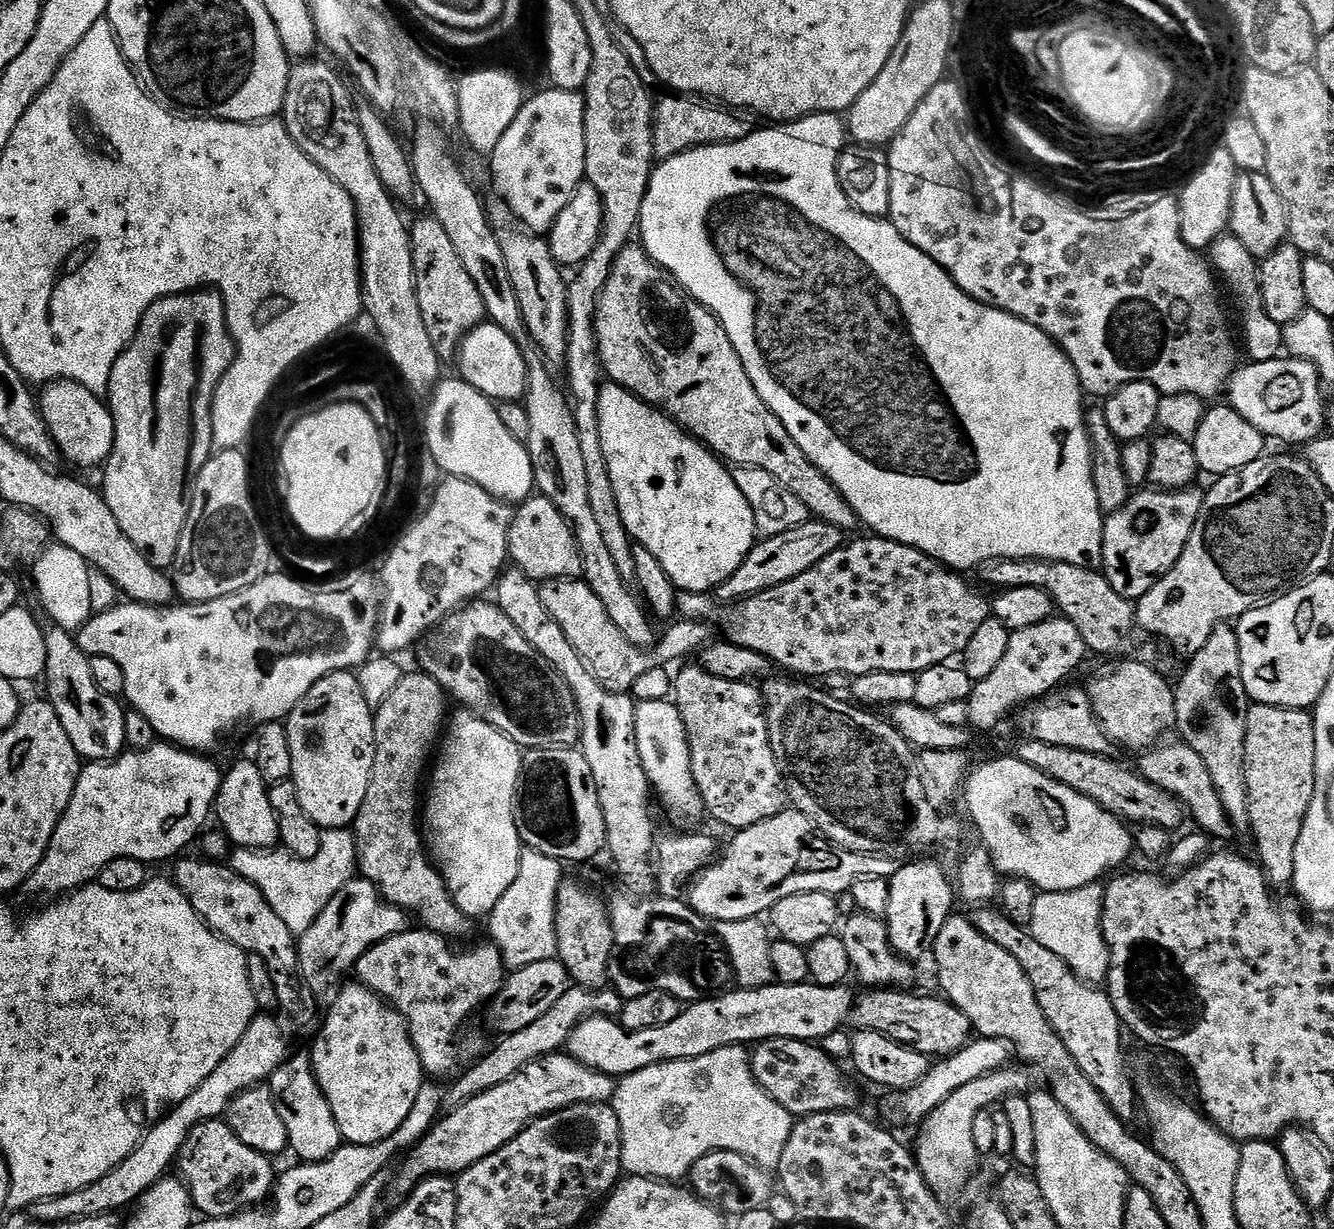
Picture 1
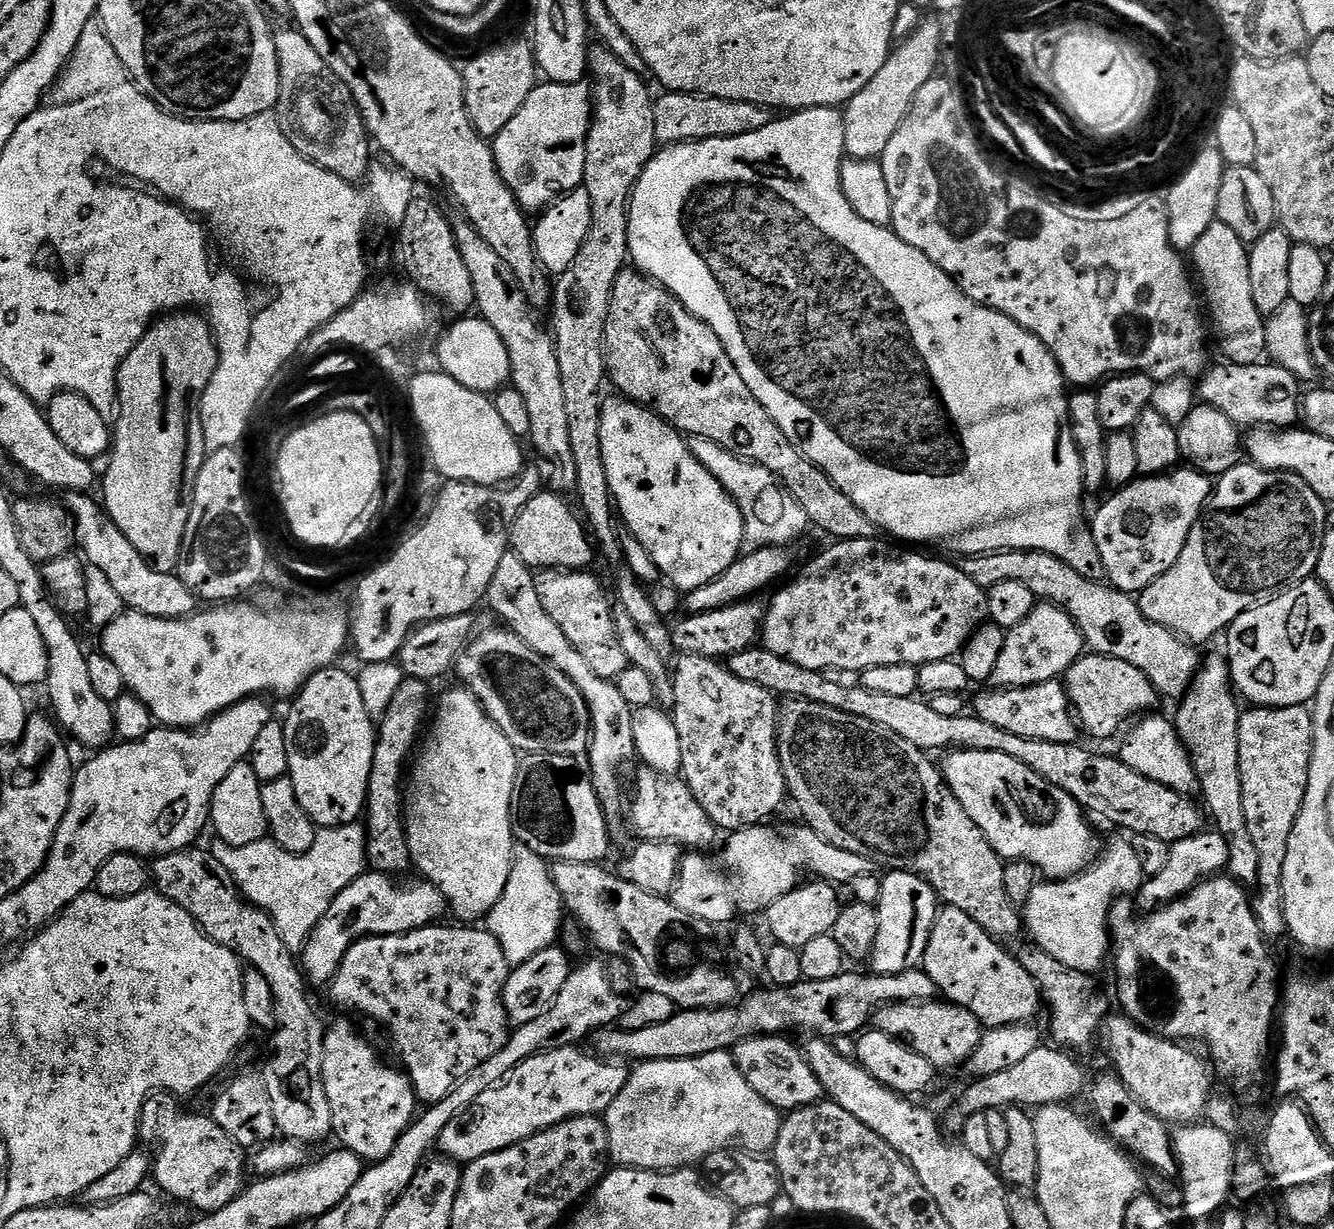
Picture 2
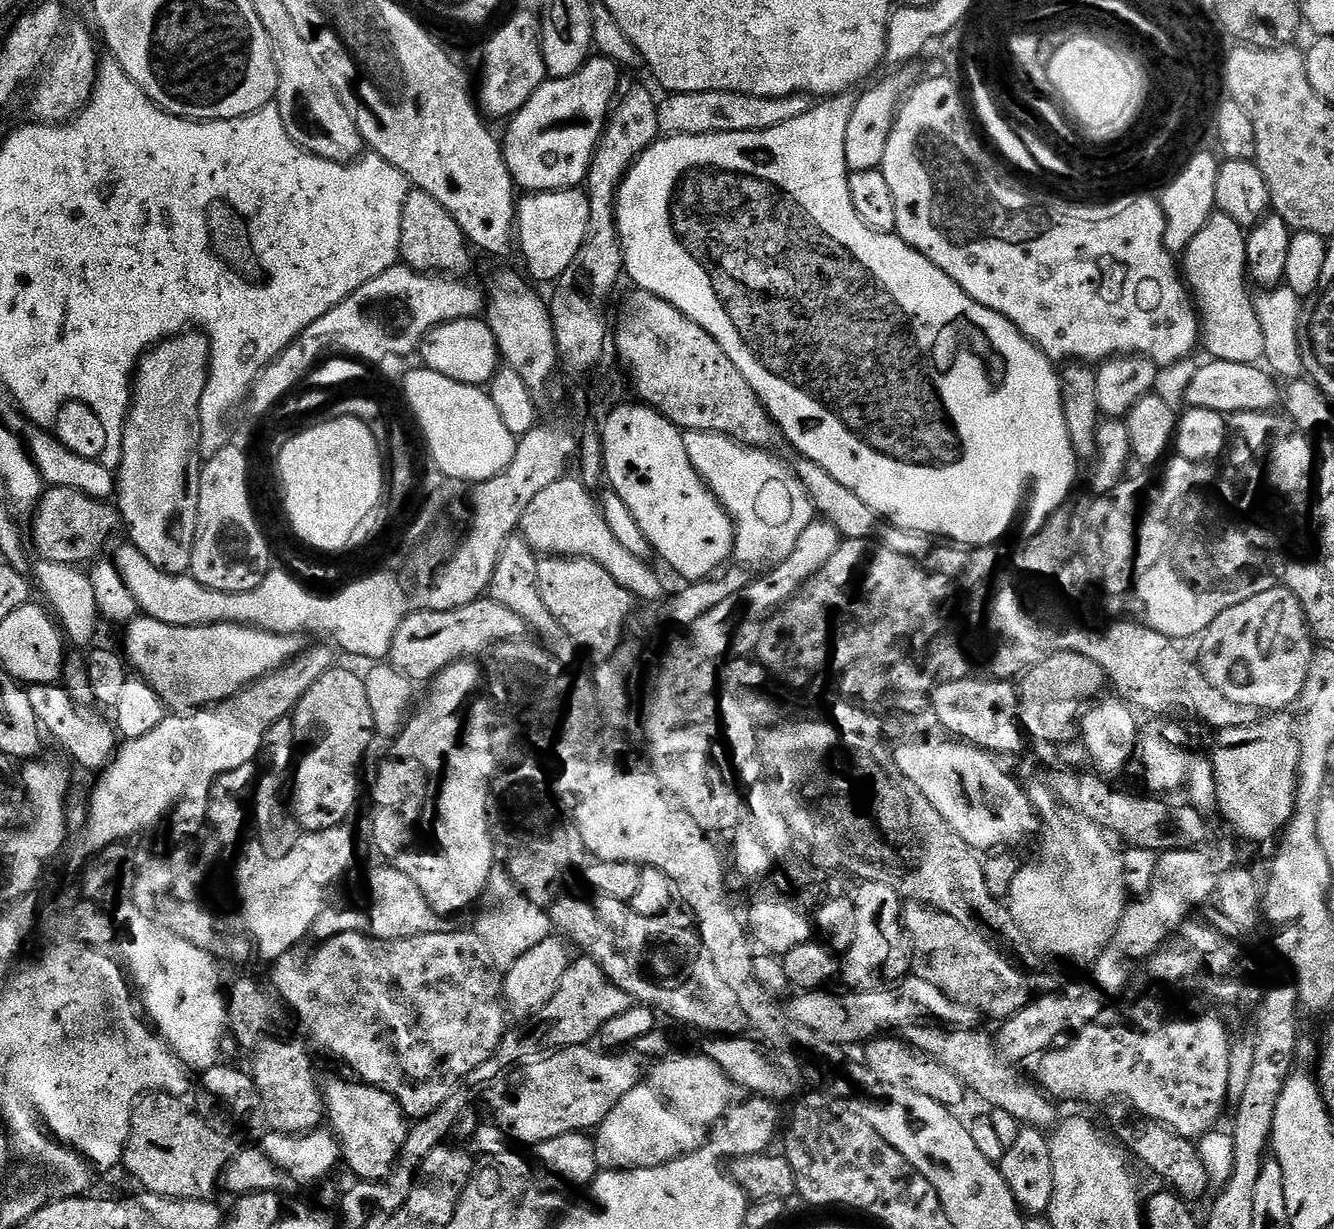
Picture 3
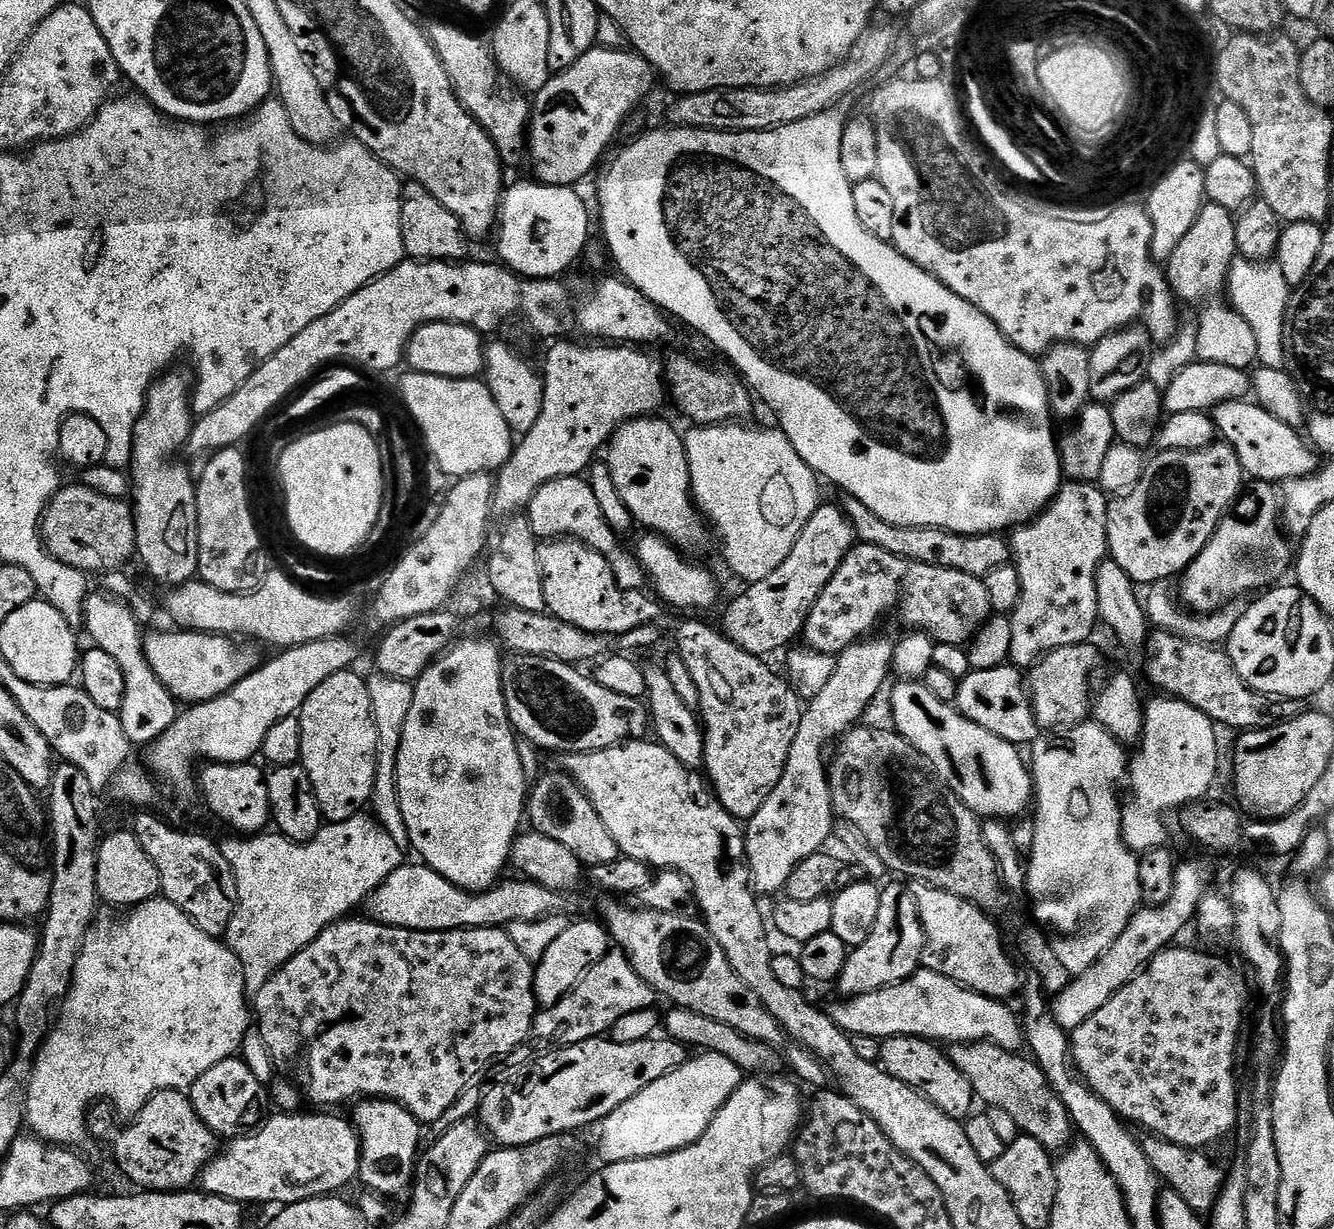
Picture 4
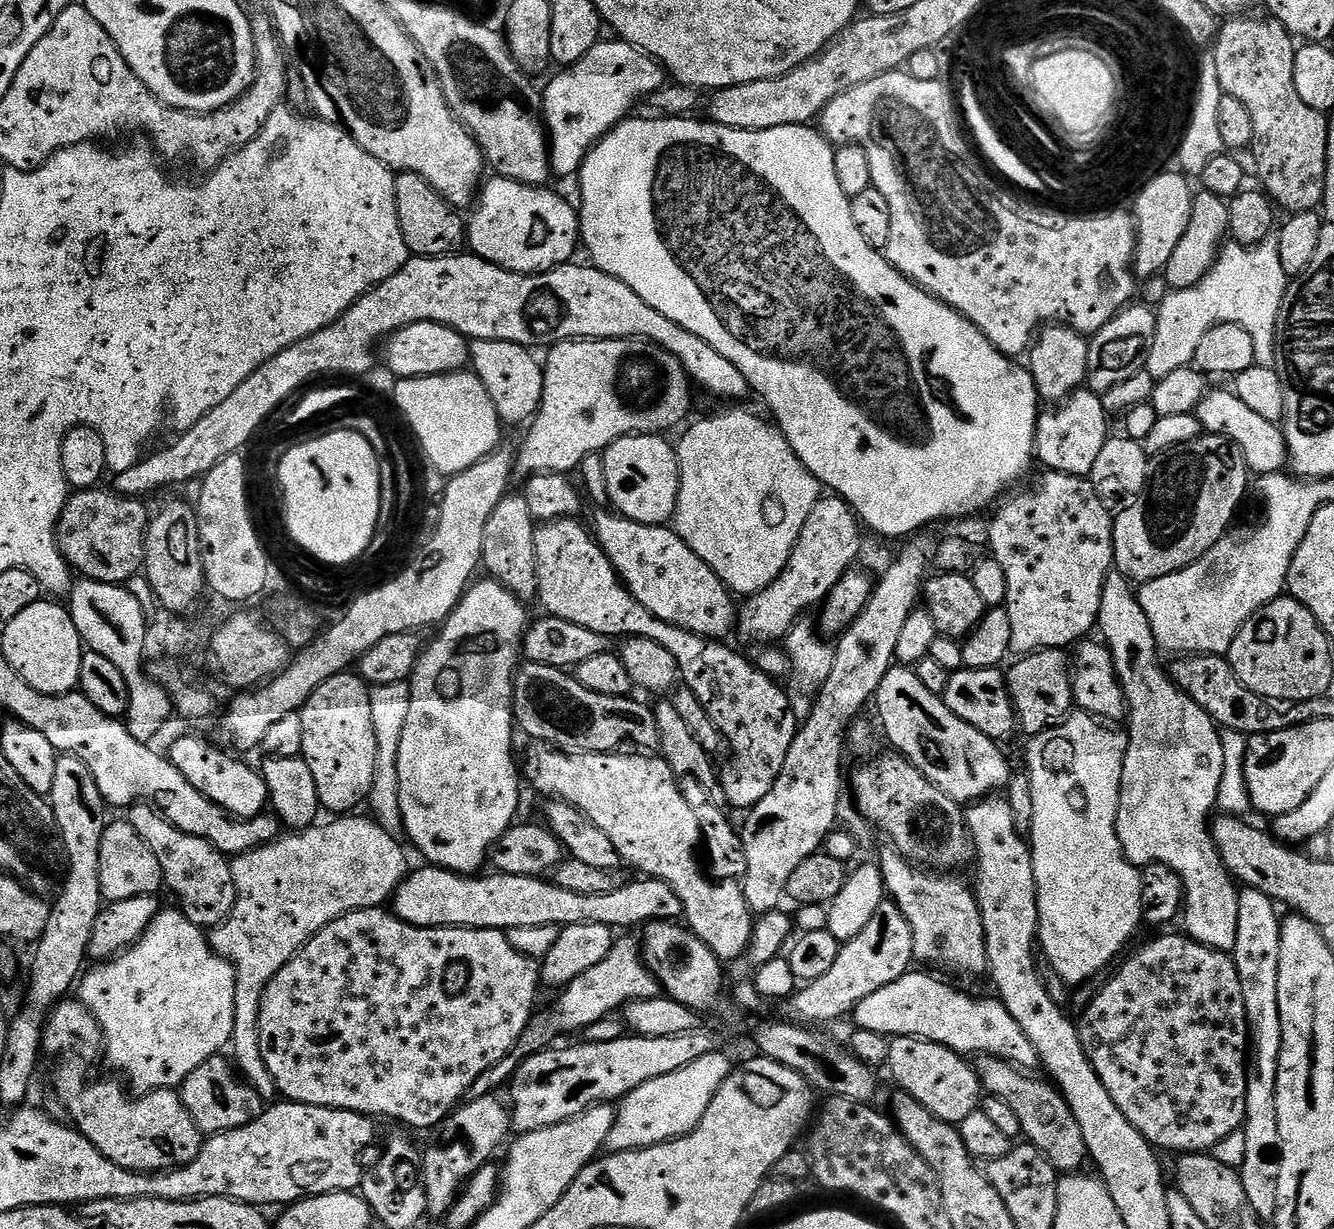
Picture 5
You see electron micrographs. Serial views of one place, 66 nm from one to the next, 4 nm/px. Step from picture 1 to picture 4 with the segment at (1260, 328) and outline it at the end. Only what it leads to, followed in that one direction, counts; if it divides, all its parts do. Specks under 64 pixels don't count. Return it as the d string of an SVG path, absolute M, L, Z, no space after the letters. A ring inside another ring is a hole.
M1208 202L1200 209L1186 238L1182 238L1174 254L1170 254L1166 261L1166 275L1172 295L1177 301L1189 300L1192 304L1204 304L1204 309L1200 312L1200 325L1195 325L1194 328L1197 357L1205 364L1248 370L1258 360L1258 338L1254 338L1250 322L1246 322L1246 318L1242 318L1242 314L1238 314L1231 303L1222 299L1228 286L1232 264L1237 259L1236 216L1230 210Z

